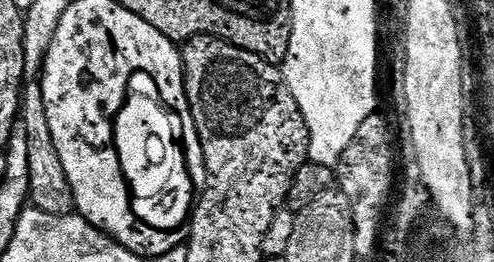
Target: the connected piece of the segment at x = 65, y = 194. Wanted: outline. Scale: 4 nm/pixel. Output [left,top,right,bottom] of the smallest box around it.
[18,80,76,216]

